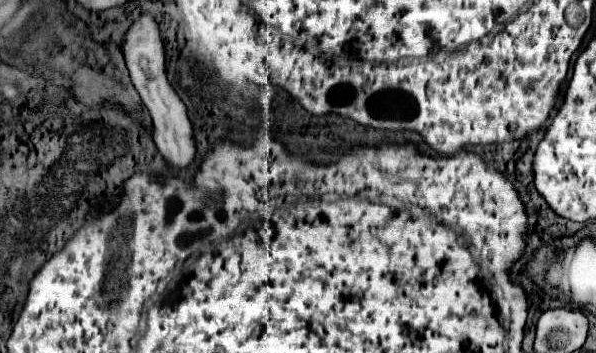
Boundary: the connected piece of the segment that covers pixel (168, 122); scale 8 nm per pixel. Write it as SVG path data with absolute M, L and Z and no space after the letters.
M141 16L131 28L125 38L123 46L125 62L131 74L131 82L135 90L139 92L145 108L149 110L155 126L155 144L163 158L173 164L175 168L183 168L193 162L195 158L195 144L191 138L191 122L187 118L185 104L179 100L175 90L165 78L165 54L163 54L163 44L161 44L161 32L157 22L151 16Z

